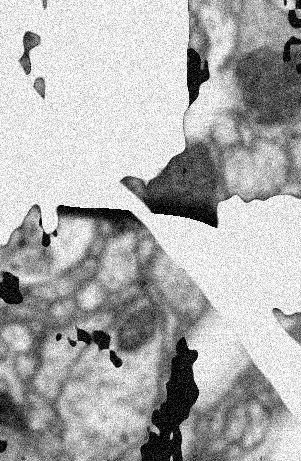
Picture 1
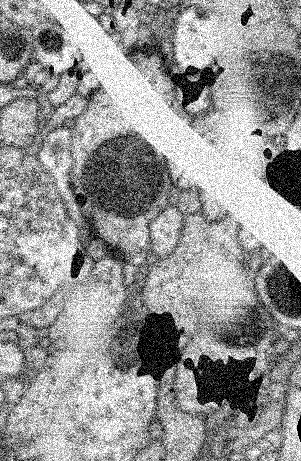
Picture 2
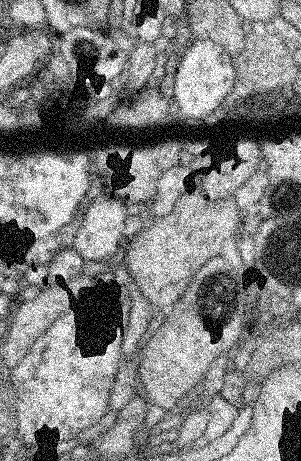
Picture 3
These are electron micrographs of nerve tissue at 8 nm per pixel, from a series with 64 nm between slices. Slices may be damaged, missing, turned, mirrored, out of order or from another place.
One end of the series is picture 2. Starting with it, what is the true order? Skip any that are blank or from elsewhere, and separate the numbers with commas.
2, 1, 3

